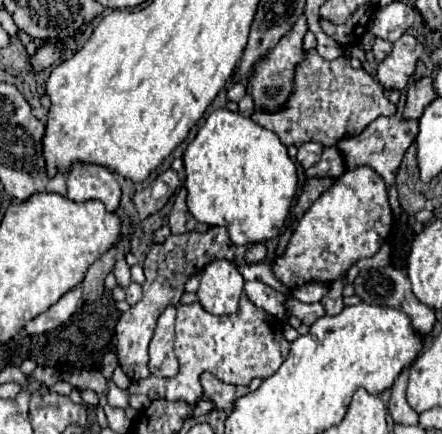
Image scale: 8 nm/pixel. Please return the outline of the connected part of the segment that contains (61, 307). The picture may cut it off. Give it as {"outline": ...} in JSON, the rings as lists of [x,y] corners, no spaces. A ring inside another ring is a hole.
{"outline":[[[76,286],[76,288],[68,290],[56,304],[52,304],[44,314],[30,320],[26,324],[26,332],[40,334],[40,332],[50,332],[50,330],[58,328],[60,324],[70,320],[82,303],[82,286]]]}

